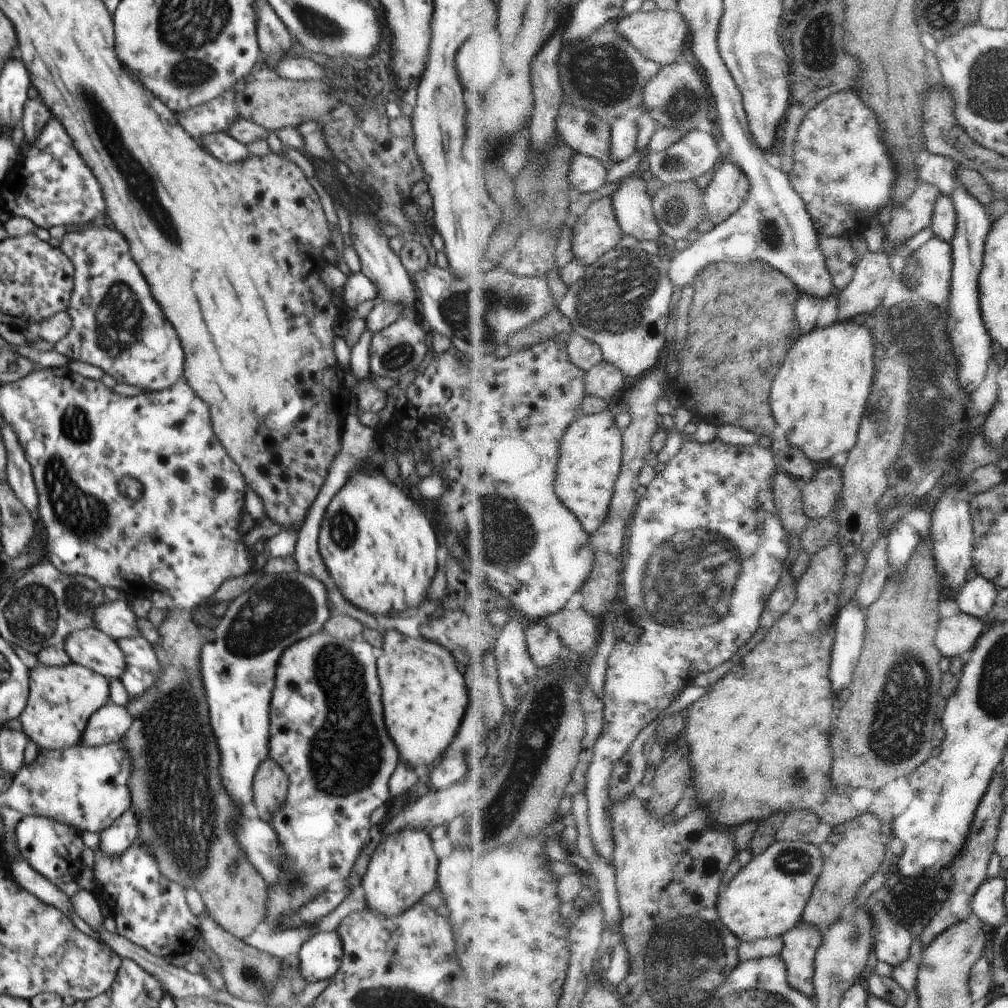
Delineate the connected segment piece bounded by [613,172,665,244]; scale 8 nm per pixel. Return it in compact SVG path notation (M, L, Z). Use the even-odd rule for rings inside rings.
M634 172L622 181L613 195L614 206L625 234L661 244L664 229L655 213L654 197L648 194L648 184Z

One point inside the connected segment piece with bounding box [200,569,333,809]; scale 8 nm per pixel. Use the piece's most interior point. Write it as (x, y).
(238, 661)

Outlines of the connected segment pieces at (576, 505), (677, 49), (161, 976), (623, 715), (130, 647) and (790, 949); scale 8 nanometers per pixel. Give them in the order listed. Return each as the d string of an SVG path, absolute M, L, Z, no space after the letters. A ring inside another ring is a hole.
M607 411L596 415L581 415L566 432L562 444L557 490L562 502L573 510L591 535L600 531L609 519L613 498L625 462L626 432Z
M658 7L654 11L636 11L635 13L624 15L622 19L614 25L622 36L626 36L640 52L652 60L663 65L671 65L676 60L686 54L686 42L691 42L692 32L688 19L679 9L663 9Z
M96 928L96 933L100 940L110 946L113 952L116 952L120 958L128 958L136 961L150 976L154 976L164 992L175 998L186 998L189 996L199 996L204 998L214 998L214 989L208 978L200 973L190 973L184 967L176 967L168 964L162 957L150 954L148 950L140 946L132 945L130 940L120 936L120 934L110 932L106 928Z
M689 439L643 493L642 502L638 505L638 514L635 516L634 524L631 527L632 535L629 538L630 560L626 564L626 572L623 572L623 583L625 585L623 595L626 613L639 624L638 626L642 627L643 634L640 636L641 640L638 643L619 642L615 652L610 657L606 690L604 690L603 697L606 703L604 732L596 742L594 762L592 762L588 772L589 789L587 793L590 799L590 826L596 844L596 852L602 858L606 858L608 862L614 863L614 858L616 858L614 812L612 812L612 806L614 806L615 802L612 802L610 786L618 762L628 754L632 744L636 742L636 738L642 734L644 728L660 718L662 712L666 712L688 687L694 686L698 676L714 672L716 668L720 668L720 666L732 660L754 638L756 632L760 630L766 607L785 575L785 562L790 556L792 544L790 544L790 533L786 530L785 524L782 524L782 517L778 514L776 495L774 494L777 474L780 469L779 462L773 454L772 444L763 442L756 446L726 446L726 442L722 442L720 439L706 444ZM722 448L736 448L738 456L746 456L746 472L750 472L752 478L718 478L718 472L720 472L718 470L718 464L720 464L718 460L720 460Z
M141 636L134 638L120 638L116 640L118 648L125 652L124 662L126 667L120 680L132 698L140 698L152 688L160 674L160 662L154 654L154 648L148 640Z
M801 922L784 937L786 948L781 954L789 968L789 979L806 996L817 996L815 984L817 956L824 944L824 935L814 924Z

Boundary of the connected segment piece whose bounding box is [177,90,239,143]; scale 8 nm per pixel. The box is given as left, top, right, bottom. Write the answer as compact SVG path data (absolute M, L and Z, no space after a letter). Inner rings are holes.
M226 90L213 100L178 113L178 122L182 120L182 128L200 143L208 134L228 133L228 128L239 118L234 98L235 91Z

